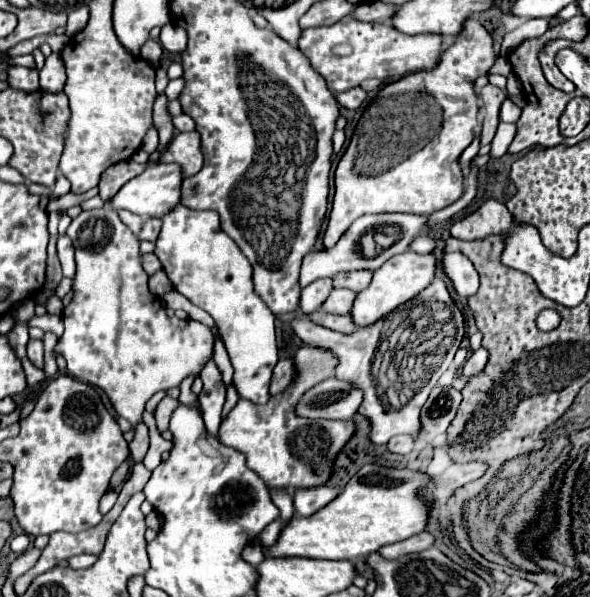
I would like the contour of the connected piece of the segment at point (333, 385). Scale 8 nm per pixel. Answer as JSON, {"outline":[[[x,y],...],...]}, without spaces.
{"outline":[[[330,377],[302,395],[296,405],[296,413],[306,419],[350,419],[360,403],[362,391]]]}

